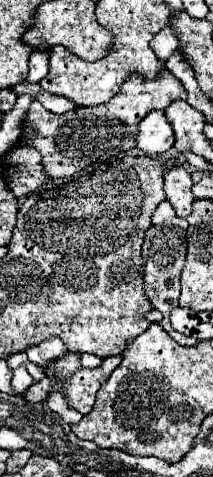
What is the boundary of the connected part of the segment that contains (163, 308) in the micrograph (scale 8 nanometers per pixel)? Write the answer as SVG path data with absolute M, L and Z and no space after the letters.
M175 217L173 221L169 223L163 223L163 225L151 225L145 233L145 241L143 241L143 259L145 259L145 291L147 291L147 297L151 299L151 305L163 313L163 329L169 331L169 335L179 343L179 345L197 345L197 339L193 337L187 337L187 335L181 335L177 333L171 325L169 325L169 313L171 309L177 307L177 301L179 301L179 275L181 275L181 269L185 265L185 253L187 253L187 219L181 219L181 217Z

